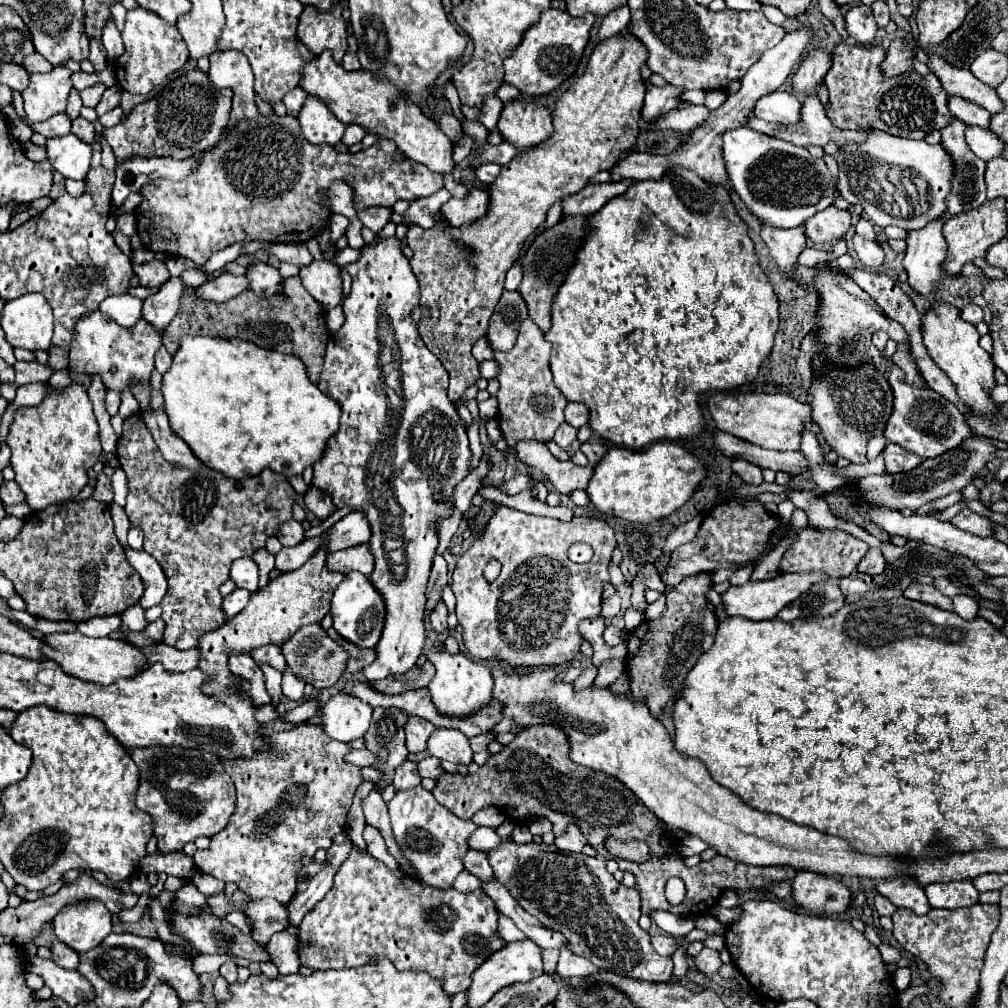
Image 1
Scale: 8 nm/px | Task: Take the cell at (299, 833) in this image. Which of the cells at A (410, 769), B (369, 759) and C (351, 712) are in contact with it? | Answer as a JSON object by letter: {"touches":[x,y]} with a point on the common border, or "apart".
{"A":"apart","B":{"touches":[351,761]},"C":{"touches":[329,735]}}

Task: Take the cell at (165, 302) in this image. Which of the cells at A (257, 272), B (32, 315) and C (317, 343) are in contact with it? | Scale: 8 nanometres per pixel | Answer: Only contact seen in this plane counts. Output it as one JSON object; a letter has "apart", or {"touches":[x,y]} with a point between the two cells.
{"A":"apart","B":"apart","C":{"touches":[178,309]}}

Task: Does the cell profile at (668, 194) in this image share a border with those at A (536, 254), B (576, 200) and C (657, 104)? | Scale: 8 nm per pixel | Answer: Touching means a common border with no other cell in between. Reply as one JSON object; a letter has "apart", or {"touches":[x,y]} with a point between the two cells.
{"A":{"touches":[569,272]},"B":{"touches":[613,197]},"C":"apart"}

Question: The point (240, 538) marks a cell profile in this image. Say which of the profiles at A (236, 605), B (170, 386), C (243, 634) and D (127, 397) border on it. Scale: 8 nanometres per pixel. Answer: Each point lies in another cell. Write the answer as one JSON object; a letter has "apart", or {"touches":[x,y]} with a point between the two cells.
{"A":{"touches":[223,609]},"B":{"touches":[248,474]},"C":{"touches":[211,631]},"D":{"touches":[132,415]}}

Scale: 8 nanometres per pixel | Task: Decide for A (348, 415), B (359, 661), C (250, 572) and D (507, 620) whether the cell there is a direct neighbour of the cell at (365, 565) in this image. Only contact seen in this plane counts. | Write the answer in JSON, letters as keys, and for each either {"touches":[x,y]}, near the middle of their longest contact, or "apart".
{"A":{"touches":[373,559]},"B":"apart","C":"apart","D":"apart"}

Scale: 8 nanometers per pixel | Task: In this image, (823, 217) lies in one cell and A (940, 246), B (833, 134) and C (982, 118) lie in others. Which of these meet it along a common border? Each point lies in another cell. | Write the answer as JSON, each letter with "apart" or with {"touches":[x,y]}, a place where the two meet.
{"A":"apart","B":"apart","C":"apart"}

